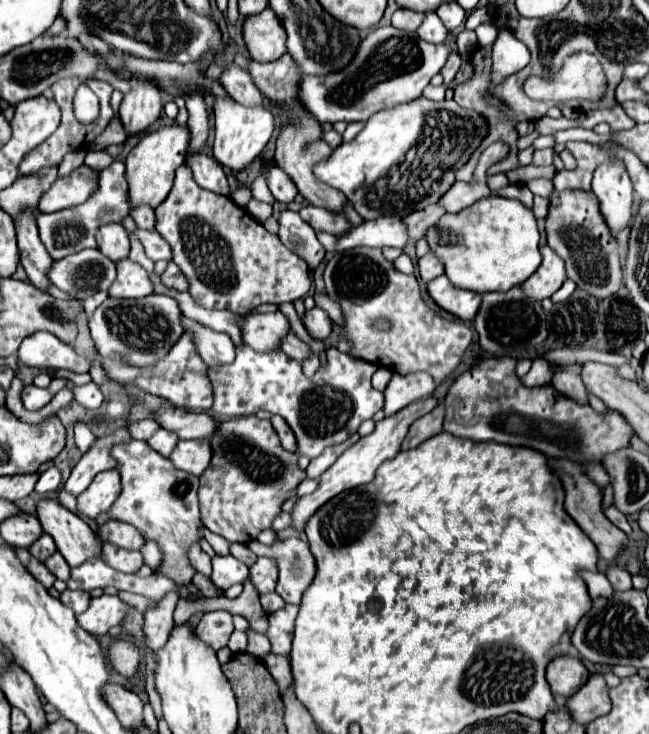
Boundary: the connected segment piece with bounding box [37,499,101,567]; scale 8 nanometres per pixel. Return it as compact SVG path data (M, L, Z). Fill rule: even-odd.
M41 499L37 503L37 517L43 531L53 537L57 551L71 567L81 565L81 561L93 557L93 553L101 553L101 543L91 527L63 507L59 499Z

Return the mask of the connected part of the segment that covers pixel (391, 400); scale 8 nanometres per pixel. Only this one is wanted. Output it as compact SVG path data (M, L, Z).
M393 373L393 379L385 389L383 411L385 415L395 415L407 405L431 397L433 391L435 391L435 383L431 377L425 377L425 373L409 373L409 375Z

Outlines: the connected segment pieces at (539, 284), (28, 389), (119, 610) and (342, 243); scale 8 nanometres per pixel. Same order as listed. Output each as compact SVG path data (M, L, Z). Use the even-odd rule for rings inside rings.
M549 245L541 247L541 255L543 255L543 261L539 269L521 285L525 289L525 295L537 301L551 297L567 279L563 261L557 257L557 253Z
M53 379L47 389L39 389L35 385L25 385L21 399L27 411L39 411L43 409L61 389L65 387L65 379Z
M101 595L97 599L91 599L89 609L83 611L81 615L77 615L77 623L93 633L95 637L107 635L107 631L115 625L121 625L123 615L129 607L119 599L119 597L111 597L111 595Z
M379 217L377 221L365 221L359 227L349 229L345 235L337 237L337 251L353 247L397 247L407 243L405 225L399 217Z

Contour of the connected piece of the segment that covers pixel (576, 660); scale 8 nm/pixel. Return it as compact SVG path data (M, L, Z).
M557 655L549 665L547 665L547 681L555 697L571 697L577 693L577 689L585 683L589 677L587 667L583 665L581 657L577 655Z

